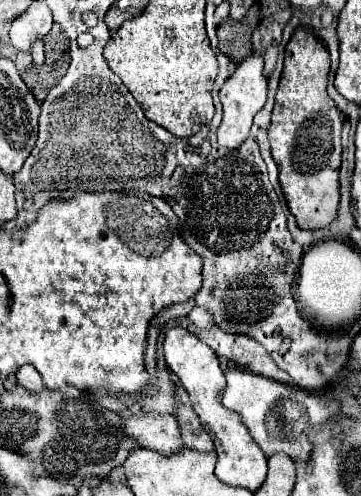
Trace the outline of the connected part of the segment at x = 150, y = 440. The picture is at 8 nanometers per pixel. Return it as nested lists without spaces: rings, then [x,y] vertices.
[[[147,414],[139,418],[127,418],[123,420],[123,432],[127,432],[129,438],[135,438],[141,448],[157,450],[165,456],[177,452],[183,444],[175,416]]]

